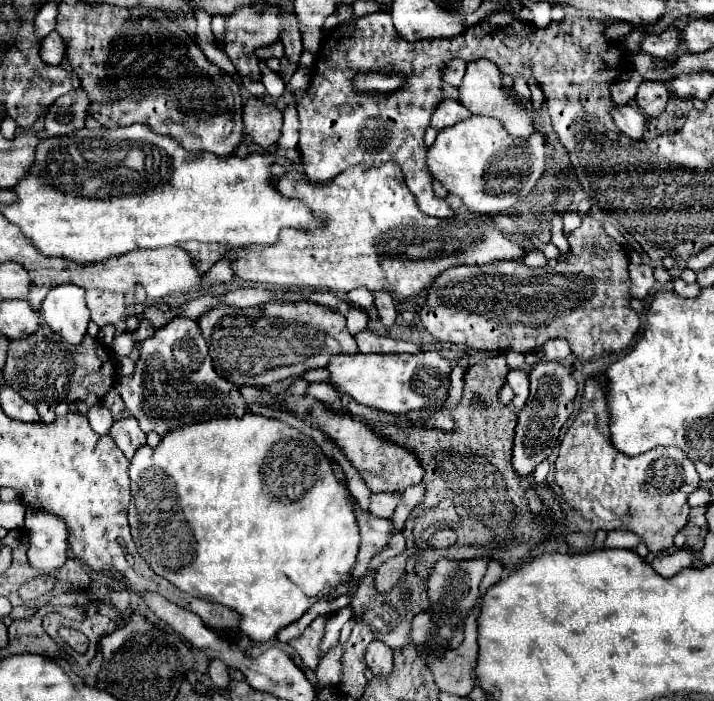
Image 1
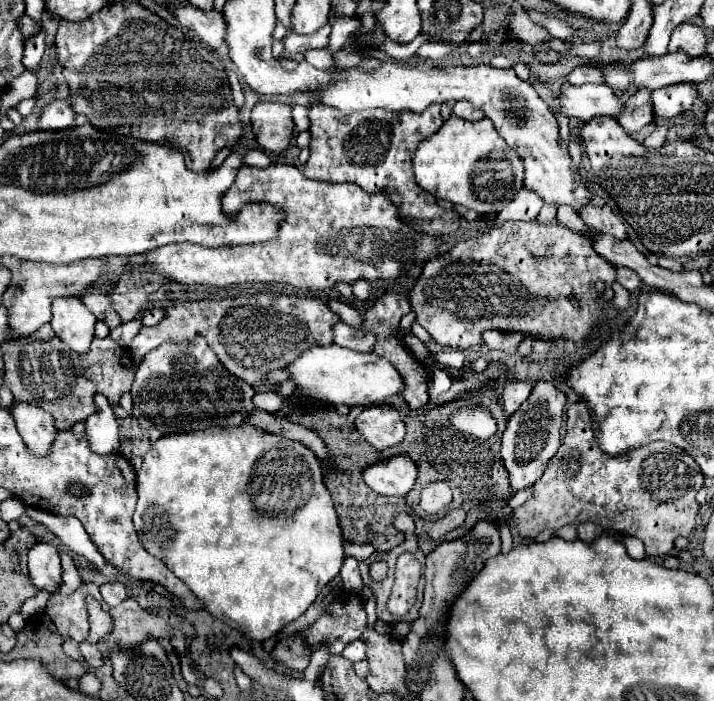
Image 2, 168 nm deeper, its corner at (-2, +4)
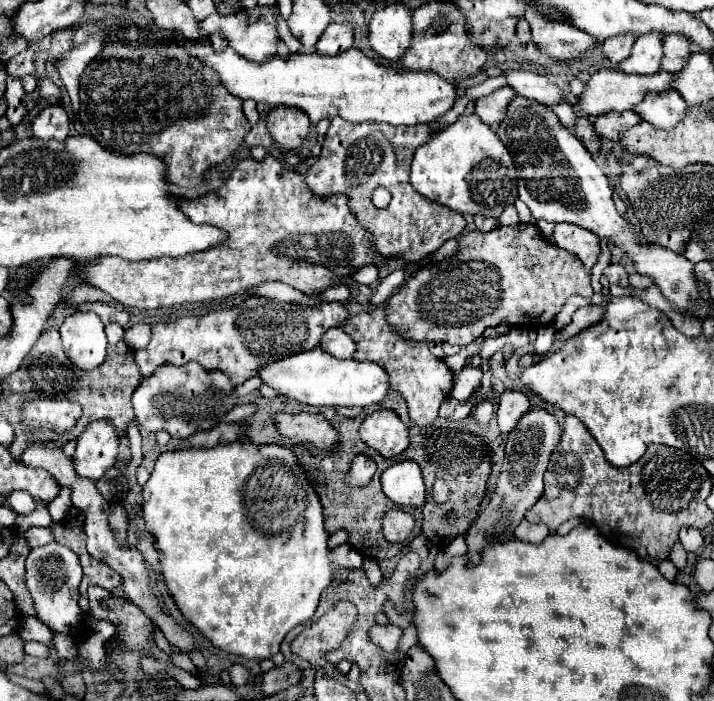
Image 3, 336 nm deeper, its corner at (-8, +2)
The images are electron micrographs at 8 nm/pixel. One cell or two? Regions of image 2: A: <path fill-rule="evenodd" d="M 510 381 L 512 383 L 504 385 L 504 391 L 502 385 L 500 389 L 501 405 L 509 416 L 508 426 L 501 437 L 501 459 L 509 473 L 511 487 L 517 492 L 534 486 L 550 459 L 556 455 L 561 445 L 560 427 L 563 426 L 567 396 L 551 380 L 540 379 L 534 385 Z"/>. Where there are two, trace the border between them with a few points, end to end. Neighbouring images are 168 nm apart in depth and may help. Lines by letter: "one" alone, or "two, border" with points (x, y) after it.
A: two, border (533, 385), (520, 406), (508, 415)

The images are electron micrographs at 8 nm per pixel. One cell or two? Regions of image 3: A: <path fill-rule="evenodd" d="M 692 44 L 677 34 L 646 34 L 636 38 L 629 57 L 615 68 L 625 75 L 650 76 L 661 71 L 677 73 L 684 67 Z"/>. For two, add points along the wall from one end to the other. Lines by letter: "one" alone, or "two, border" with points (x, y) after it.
A: two, border (664, 34), (660, 39), (660, 69)

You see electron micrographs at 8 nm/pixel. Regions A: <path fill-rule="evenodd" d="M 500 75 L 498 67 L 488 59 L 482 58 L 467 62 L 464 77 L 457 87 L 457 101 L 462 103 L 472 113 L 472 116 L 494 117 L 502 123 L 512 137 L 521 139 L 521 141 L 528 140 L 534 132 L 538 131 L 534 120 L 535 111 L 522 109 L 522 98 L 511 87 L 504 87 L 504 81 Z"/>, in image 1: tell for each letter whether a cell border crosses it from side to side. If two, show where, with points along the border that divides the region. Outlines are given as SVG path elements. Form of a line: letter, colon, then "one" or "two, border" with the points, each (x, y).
A: one

